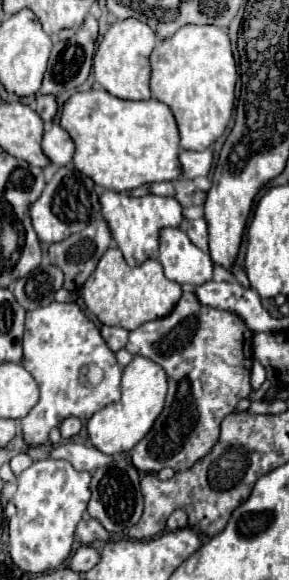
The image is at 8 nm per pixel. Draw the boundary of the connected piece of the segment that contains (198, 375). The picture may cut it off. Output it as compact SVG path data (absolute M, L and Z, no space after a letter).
M182 293L178 305L170 315L162 319L148 321L130 333L126 349L132 355L144 355L154 363L162 365L168 375L168 395L166 405L160 417L156 419L150 433L132 449L132 463L136 469L146 473L158 473L162 467L172 467L174 471L188 469L204 457L214 441L220 435L220 421L230 415L236 403L250 395L250 369L252 369L252 337L254 333L244 325L244 321L230 311L214 309L208 305L200 305L194 293Z

